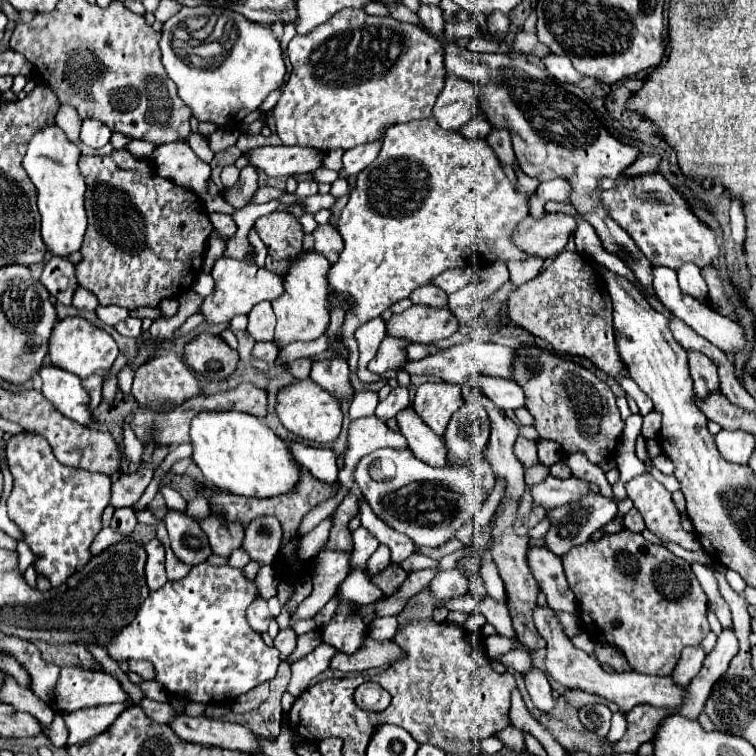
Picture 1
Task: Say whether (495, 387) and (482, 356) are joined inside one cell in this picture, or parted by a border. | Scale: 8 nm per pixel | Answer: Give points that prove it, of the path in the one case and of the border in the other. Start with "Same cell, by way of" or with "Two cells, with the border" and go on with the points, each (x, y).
Two cells, with the border (467, 383), (469, 381), (469, 378), (473, 376), (473, 374), (478, 373), (486, 374), (487, 376), (506, 378), (507, 380), (513, 379)

